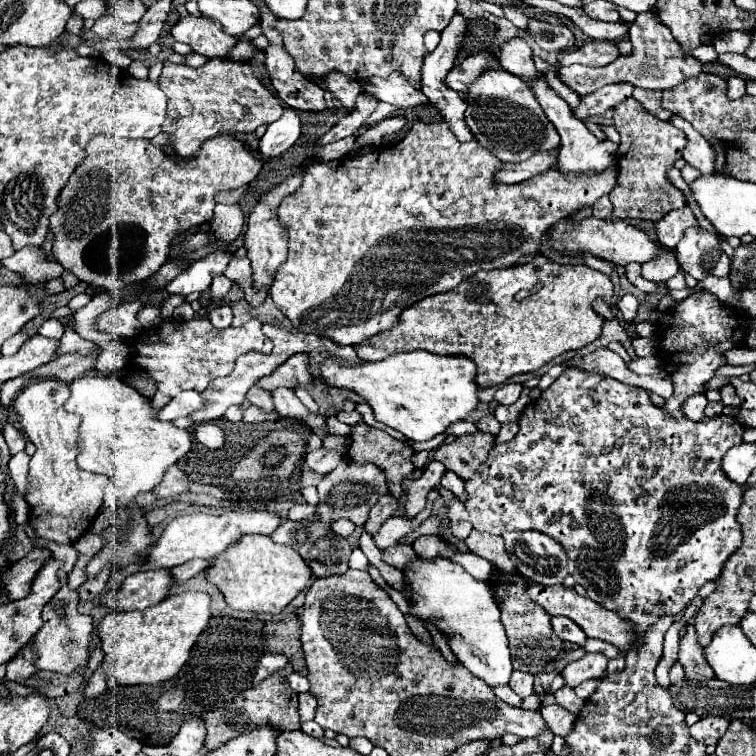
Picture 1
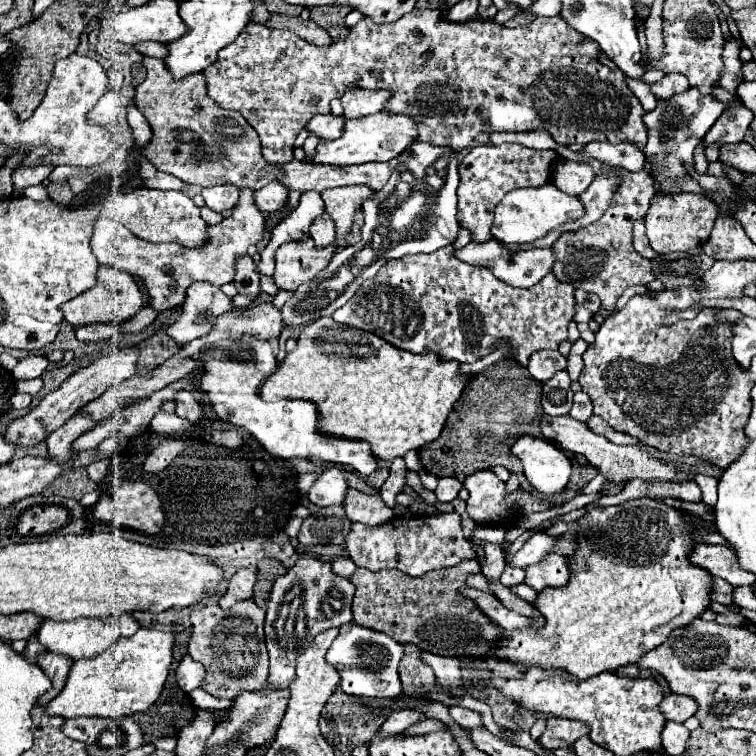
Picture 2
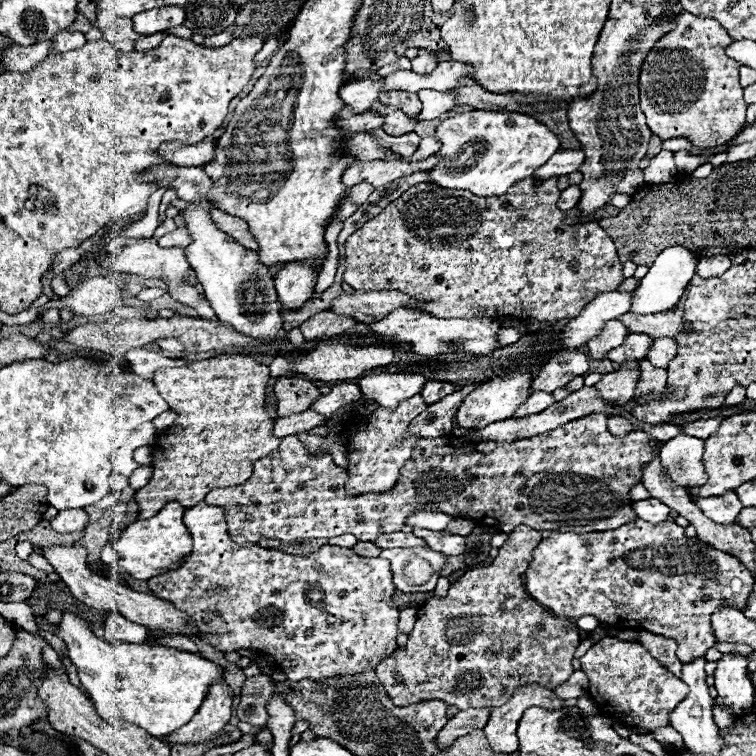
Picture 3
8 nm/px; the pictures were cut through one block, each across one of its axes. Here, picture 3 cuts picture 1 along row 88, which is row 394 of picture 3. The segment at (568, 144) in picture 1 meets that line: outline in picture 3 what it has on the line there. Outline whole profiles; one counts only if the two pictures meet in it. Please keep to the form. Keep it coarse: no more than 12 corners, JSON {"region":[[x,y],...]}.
{"region":[[534,392],[520,404],[516,418],[542,412],[556,400],[550,392]]}

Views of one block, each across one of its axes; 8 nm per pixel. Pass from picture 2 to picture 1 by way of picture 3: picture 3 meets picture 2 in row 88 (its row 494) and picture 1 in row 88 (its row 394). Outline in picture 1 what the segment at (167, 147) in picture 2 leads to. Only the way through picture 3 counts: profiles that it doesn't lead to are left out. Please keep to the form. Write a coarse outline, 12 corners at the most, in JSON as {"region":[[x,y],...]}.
{"region":[[248,62],[164,64],[162,132],[180,158],[284,108]]}

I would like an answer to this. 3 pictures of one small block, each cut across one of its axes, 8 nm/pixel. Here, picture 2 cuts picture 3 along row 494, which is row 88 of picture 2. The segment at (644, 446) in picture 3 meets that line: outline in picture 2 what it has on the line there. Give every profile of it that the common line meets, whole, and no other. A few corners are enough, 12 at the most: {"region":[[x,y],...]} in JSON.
{"region":[[412,10],[318,48],[248,22],[202,74],[270,164],[348,88],[420,142],[630,142],[644,110],[560,16]]}

